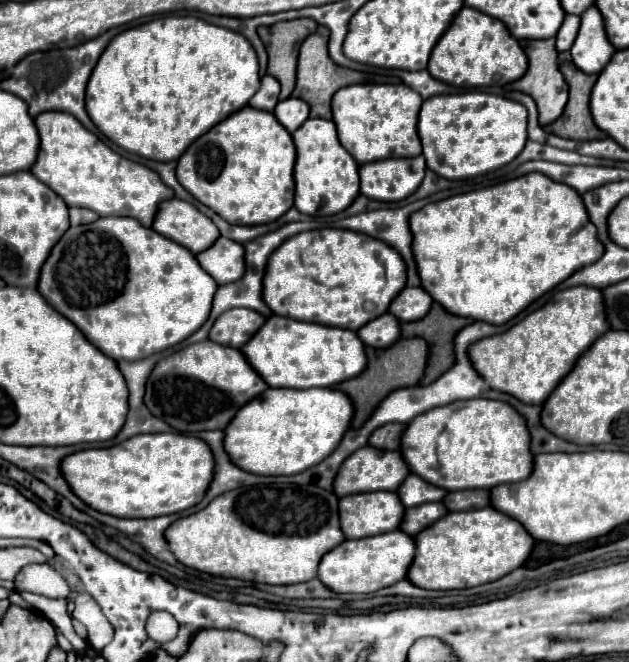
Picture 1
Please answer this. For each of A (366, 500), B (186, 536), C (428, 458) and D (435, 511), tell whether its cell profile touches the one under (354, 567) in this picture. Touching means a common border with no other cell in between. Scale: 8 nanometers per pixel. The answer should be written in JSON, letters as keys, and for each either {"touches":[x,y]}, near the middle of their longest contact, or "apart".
{"A":{"touches":[372,534]},"B":{"touches":[326,553]},"C":"apart","D":{"touches":[405,532]}}

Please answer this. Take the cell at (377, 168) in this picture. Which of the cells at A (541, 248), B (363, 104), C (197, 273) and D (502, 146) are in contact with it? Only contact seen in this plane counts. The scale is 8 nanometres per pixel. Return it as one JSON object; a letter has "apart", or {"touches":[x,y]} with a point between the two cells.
{"A":"apart","B":{"touches":[390,157]},"C":"apart","D":{"touches":[425,160]}}

